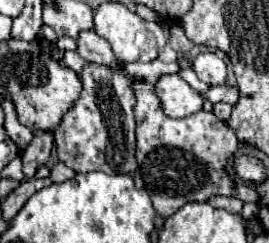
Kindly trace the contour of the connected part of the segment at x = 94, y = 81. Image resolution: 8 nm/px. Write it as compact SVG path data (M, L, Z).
M152 60L152 62L116 62L116 66L96 66L94 62L86 62L82 72L80 72L80 82L82 82L82 92L80 98L72 104L72 108L64 114L62 122L54 130L54 142L56 142L56 154L60 162L64 162L68 168L74 172L92 172L100 170L106 174L134 174L136 170L136 140L134 140L134 88L132 84L136 80L144 80L148 84L154 84L162 74L174 74L180 72L180 64L172 62L166 64L162 60Z

